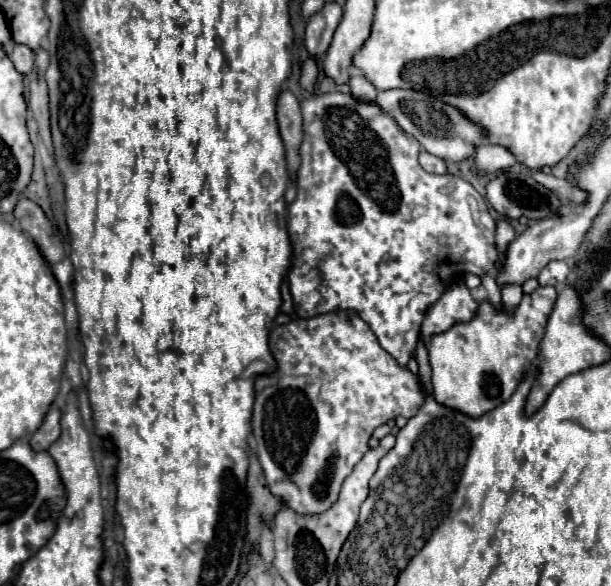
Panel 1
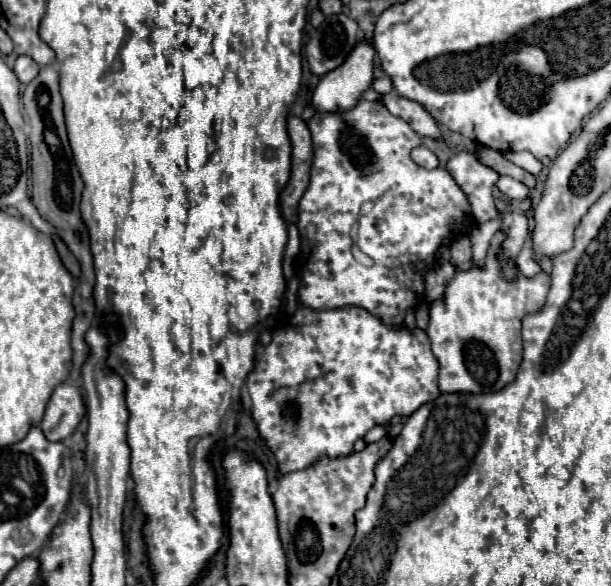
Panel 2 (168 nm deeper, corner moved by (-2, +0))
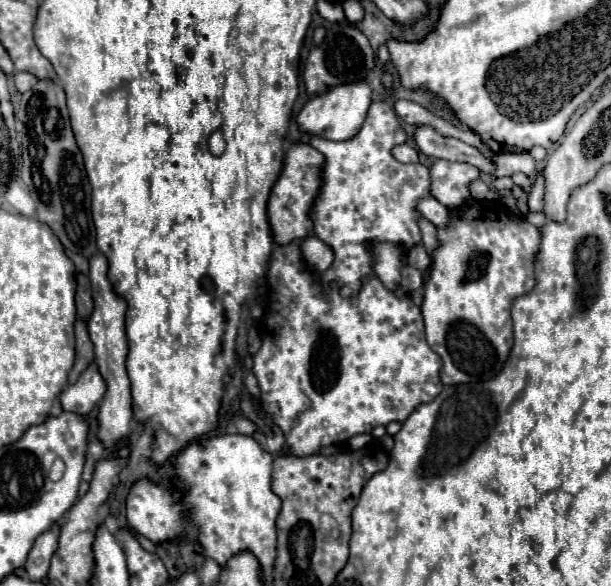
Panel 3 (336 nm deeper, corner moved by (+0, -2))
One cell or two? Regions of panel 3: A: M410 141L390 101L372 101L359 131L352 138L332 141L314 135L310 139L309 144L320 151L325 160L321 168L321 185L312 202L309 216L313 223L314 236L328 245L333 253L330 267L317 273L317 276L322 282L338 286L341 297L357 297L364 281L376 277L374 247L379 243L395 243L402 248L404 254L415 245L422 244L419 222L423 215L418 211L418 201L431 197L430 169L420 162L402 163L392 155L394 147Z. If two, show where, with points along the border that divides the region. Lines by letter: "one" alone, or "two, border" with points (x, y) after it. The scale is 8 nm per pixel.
A: one

